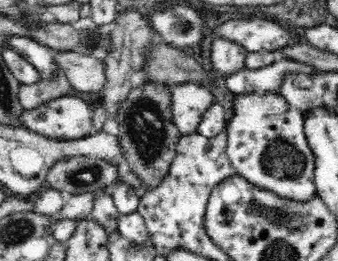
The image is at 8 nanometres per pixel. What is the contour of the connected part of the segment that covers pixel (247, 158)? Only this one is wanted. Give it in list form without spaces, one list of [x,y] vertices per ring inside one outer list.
[[[251,91],[236,94],[232,101],[233,115],[227,121],[226,156],[234,166],[235,173],[245,177],[252,185],[273,191],[280,197],[294,201],[308,201],[317,191],[314,185],[314,154],[306,142],[304,115],[289,104],[280,94]]]

